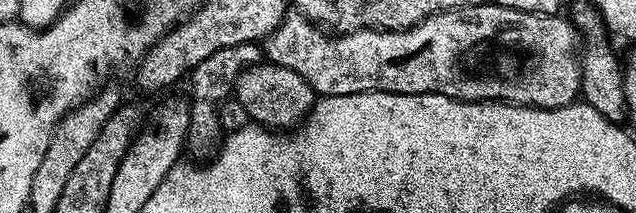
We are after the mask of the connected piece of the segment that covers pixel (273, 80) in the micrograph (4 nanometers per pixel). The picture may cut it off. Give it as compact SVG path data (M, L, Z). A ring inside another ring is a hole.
M261 60L255 66L248 66L241 72L234 87L234 98L240 101L241 108L252 117L249 119L253 123L269 127L277 132L299 126L318 101L316 91L310 88L310 84L306 80L302 80L302 76L298 76L298 72L290 72L290 68L267 60Z

